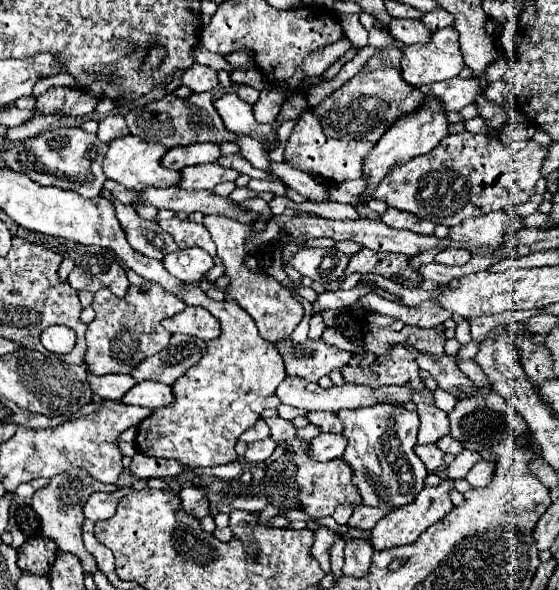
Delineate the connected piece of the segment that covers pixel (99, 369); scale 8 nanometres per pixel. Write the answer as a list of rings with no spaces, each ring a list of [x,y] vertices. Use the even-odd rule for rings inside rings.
[[[147,282],[143,286],[129,286],[123,298],[113,296],[107,288],[101,288],[93,296],[95,320],[87,328],[87,354],[85,364],[95,374],[129,374],[143,358],[161,352],[171,334],[161,326],[161,320],[185,310],[187,304],[179,300],[179,294],[167,292],[161,284]]]

